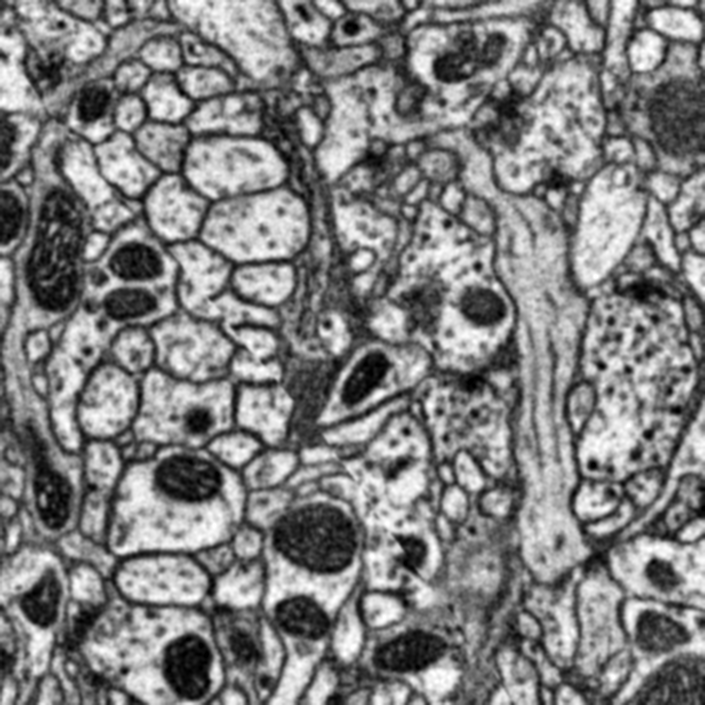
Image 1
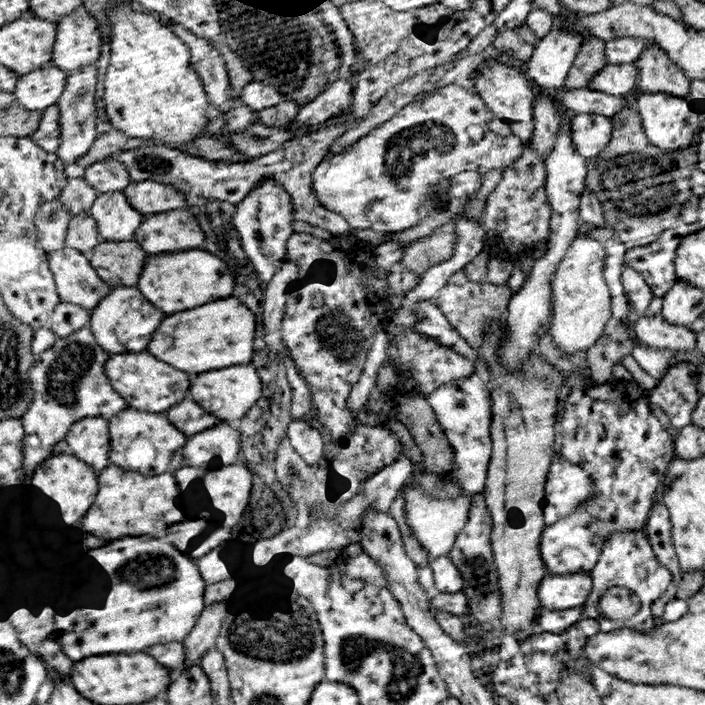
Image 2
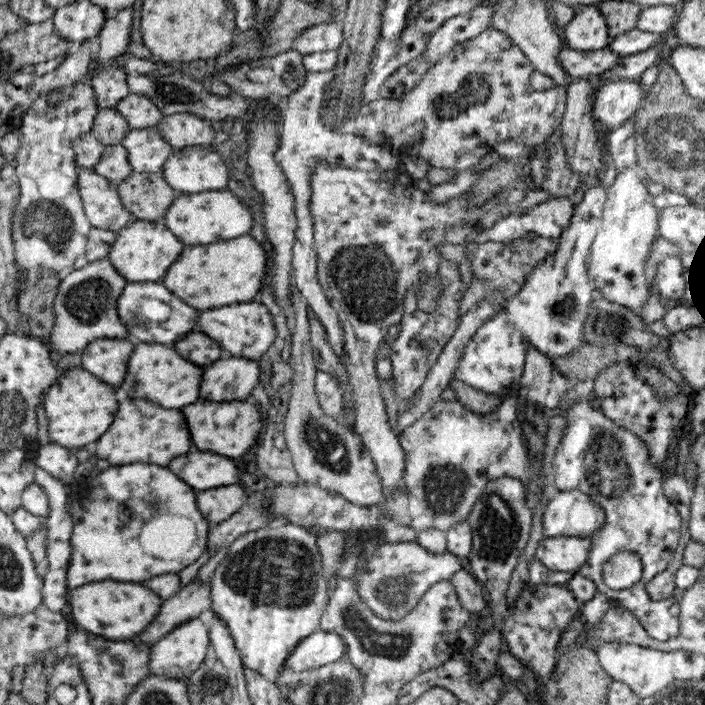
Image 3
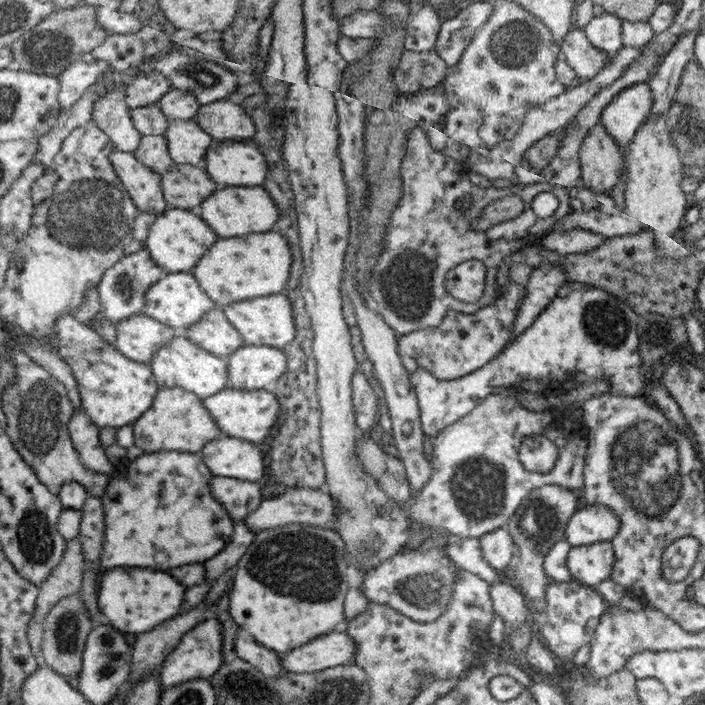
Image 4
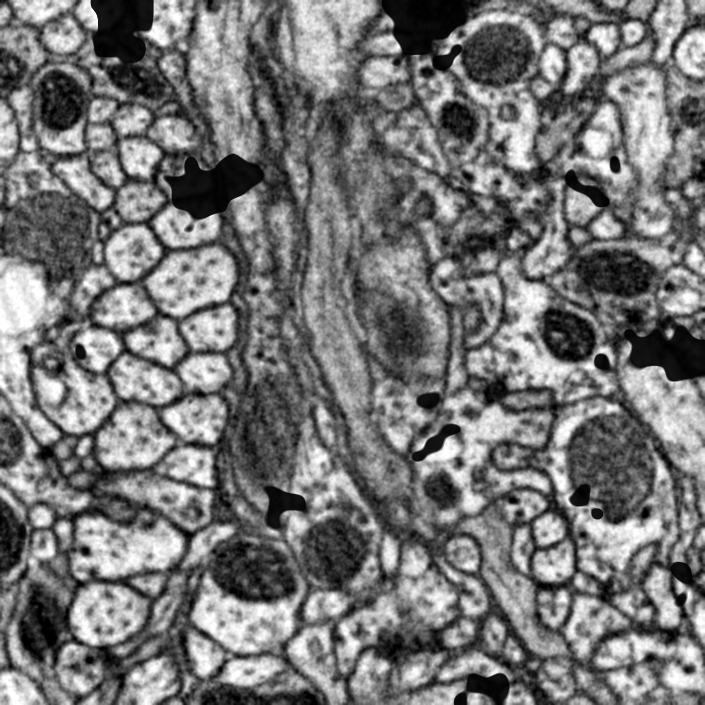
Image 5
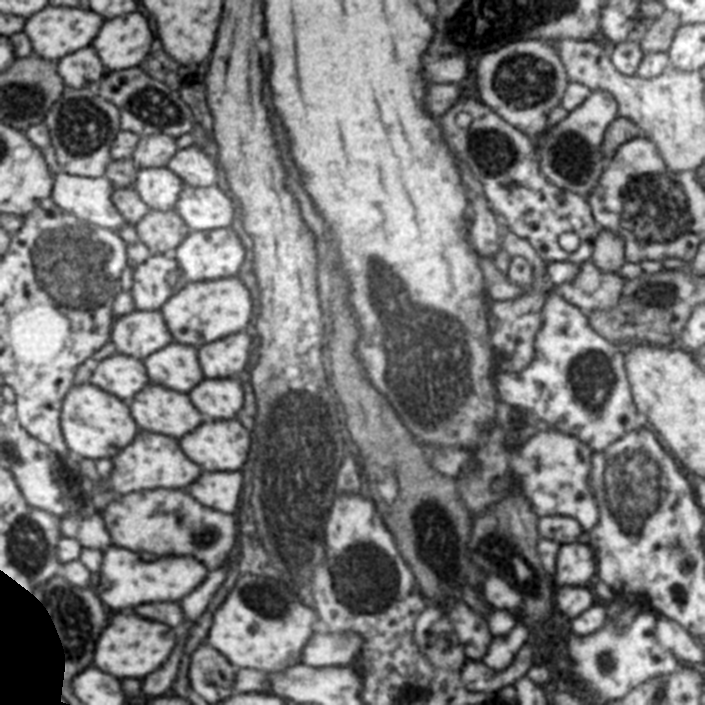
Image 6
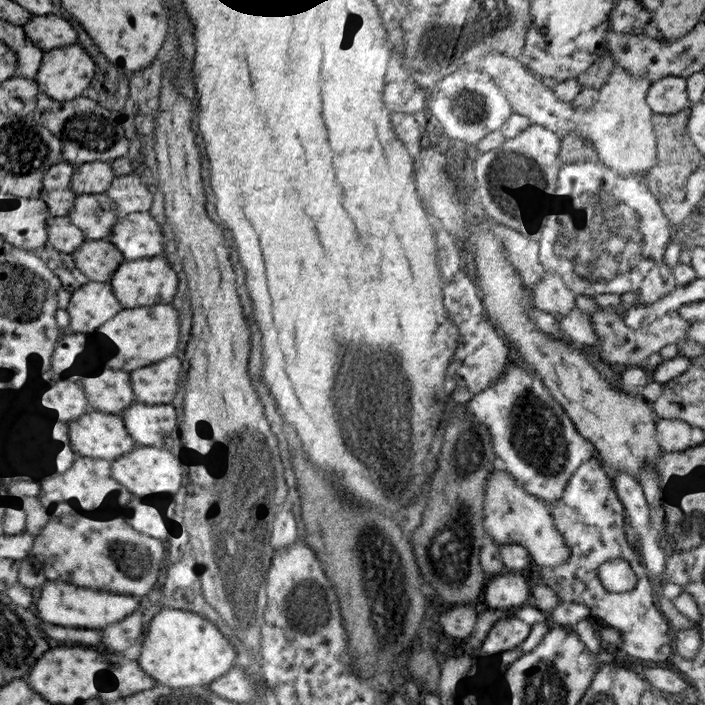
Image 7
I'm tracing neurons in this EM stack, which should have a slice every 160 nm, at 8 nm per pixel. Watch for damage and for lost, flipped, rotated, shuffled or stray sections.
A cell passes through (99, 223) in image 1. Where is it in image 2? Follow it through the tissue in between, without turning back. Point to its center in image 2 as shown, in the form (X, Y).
(69, 318)

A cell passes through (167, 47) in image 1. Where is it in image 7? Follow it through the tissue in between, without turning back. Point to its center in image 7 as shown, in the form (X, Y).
(96, 177)

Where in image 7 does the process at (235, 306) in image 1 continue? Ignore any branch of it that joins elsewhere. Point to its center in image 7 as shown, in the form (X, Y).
(110, 391)

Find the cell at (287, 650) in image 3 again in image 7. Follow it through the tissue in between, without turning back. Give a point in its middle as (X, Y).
(180, 649)

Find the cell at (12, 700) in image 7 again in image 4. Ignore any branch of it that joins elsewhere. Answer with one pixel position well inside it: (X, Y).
(106, 663)

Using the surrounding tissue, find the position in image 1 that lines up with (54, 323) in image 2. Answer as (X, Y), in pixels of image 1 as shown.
(110, 223)

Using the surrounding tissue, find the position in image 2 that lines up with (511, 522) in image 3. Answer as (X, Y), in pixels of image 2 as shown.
(501, 568)

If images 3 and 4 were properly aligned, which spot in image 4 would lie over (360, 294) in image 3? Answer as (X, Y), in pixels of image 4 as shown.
(400, 290)

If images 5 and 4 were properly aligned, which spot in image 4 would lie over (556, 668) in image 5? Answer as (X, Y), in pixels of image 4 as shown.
(584, 670)

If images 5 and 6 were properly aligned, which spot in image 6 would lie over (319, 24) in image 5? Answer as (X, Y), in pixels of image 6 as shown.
(344, 51)

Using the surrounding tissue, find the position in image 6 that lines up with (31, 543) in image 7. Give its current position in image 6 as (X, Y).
(91, 519)

